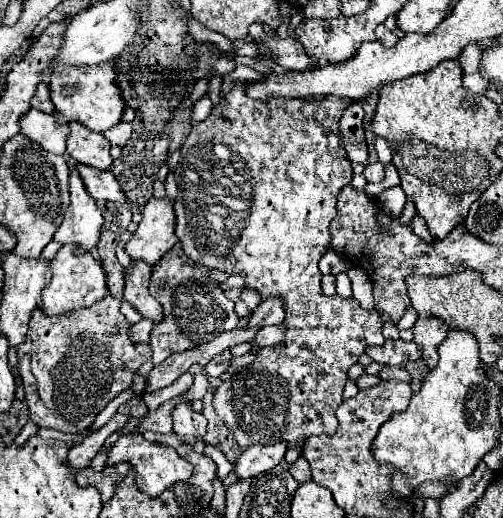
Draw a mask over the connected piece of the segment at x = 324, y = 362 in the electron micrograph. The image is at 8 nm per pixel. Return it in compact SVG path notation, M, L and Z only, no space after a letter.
M240 81L235 84L229 95L213 107L211 115L201 121L195 123L187 141L181 147L181 159L179 165L175 169L175 179L177 179L177 199L175 199L175 215L177 215L177 227L175 233L183 245L185 255L189 255L195 263L211 267L211 269L223 269L229 273L245 273L245 281L247 287L257 289L261 293L261 297L267 295L279 295L285 301L285 321L283 325L287 327L285 333L285 341L277 347L265 347L259 351L257 359L243 367L241 371L233 373L231 377L225 377L223 383L217 387L215 397L213 397L213 407L217 411L217 415L229 425L229 429L235 435L235 441L241 449L247 449L249 445L255 443L275 443L275 441L287 441L289 447L295 447L303 437L309 435L319 435L319 433L335 433L337 429L337 417L335 411L337 407L343 403L343 389L347 383L347 371L353 363L357 363L359 355L365 353L367 345L381 345L385 341L385 337L381 335L381 315L379 309L363 309L359 305L359 301L355 297L345 299L339 295L327 297L321 291L321 273L319 273L319 259L325 255L325 251L329 249L327 243L331 239L329 235L329 223L333 221L333 217L337 215L335 203L337 203L337 195L343 187L347 187L351 183L353 177L353 169L351 169L351 161L345 155L345 149L341 145L341 129L339 129L339 119L343 115L343 109L347 107L343 97L335 97L335 95L325 95L325 99L321 101L307 101L307 99L285 99L277 98L271 101L254 100L247 97L245 87L248 81Z

